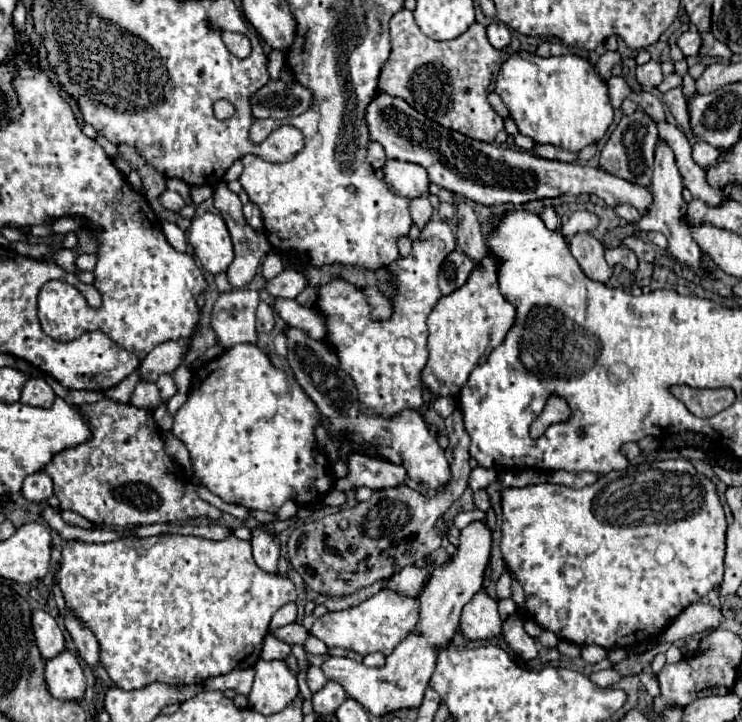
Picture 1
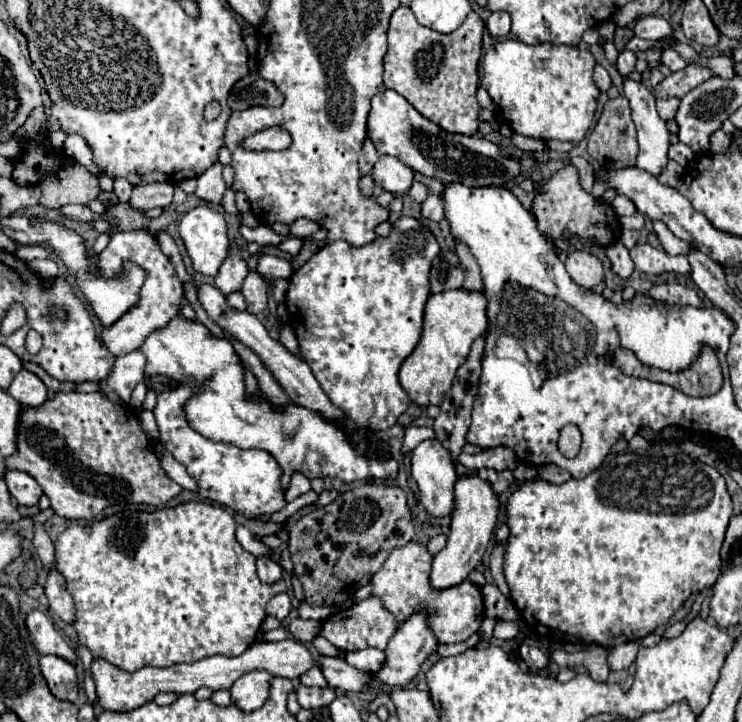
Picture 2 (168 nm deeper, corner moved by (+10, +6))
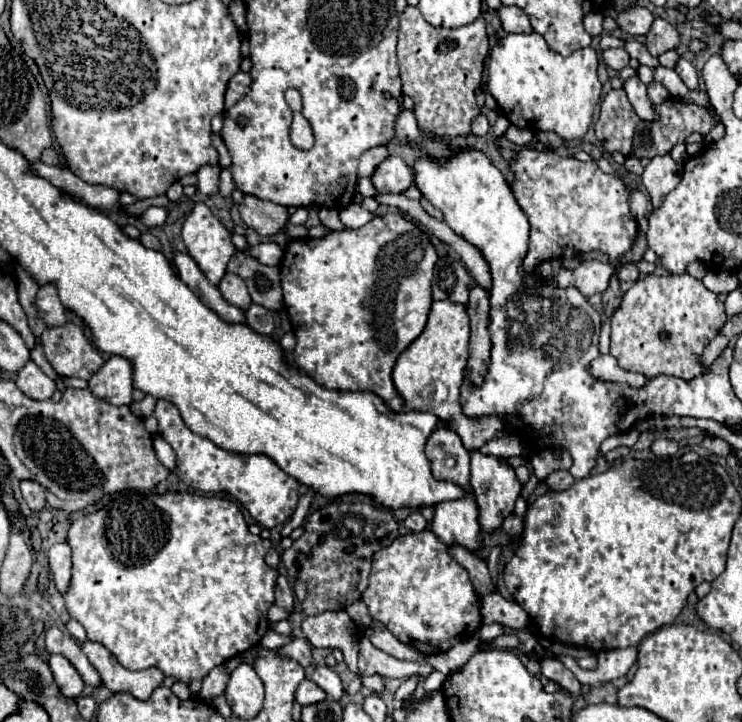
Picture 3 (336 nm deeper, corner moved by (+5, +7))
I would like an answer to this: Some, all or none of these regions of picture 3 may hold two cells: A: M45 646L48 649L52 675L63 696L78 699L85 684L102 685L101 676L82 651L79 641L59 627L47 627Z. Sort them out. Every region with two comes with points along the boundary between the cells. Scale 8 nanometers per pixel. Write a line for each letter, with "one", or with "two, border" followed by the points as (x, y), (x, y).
A: two, border (50, 654), (54, 652), (61, 653), (72, 664), (85, 683)

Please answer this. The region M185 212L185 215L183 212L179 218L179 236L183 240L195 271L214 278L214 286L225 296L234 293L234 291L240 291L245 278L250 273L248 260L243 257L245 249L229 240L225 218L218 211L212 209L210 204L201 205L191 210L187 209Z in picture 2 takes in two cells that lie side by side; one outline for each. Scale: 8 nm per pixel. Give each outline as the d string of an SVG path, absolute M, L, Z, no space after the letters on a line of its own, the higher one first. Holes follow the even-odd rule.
M210 204L201 205L181 213L178 222L179 236L186 247L187 254L191 258L193 268L199 274L214 278L227 257L231 244L226 229L225 218L212 209Z
M231 243L227 257L214 277L214 286L225 296L240 291L245 278L250 273L248 260L243 257L243 251L245 249L242 249L239 244Z

